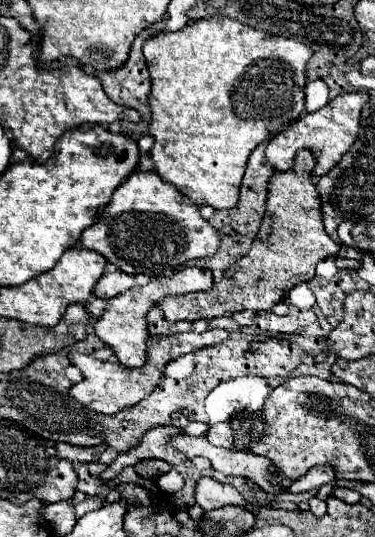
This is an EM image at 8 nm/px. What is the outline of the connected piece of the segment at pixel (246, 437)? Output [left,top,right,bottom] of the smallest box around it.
[230,413,266,451]

